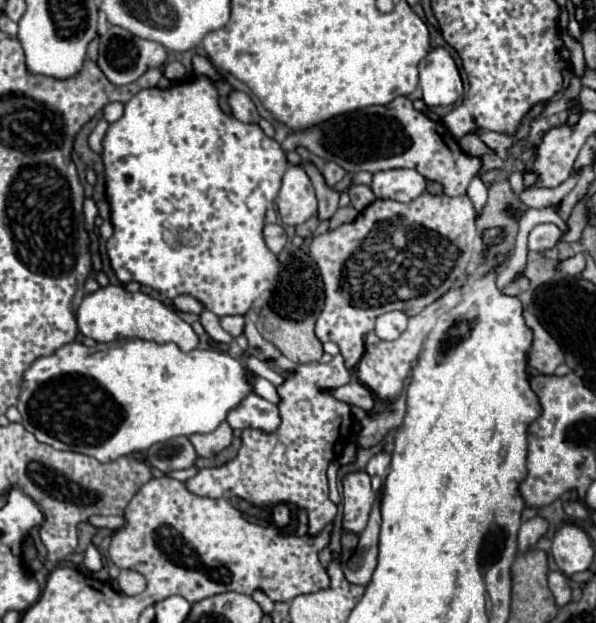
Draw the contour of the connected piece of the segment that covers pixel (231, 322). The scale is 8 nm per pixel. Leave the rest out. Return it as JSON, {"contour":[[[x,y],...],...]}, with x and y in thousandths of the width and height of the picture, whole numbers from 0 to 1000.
{"contour":[[[376,507],[369,510],[369,523],[389,539],[399,543],[409,533],[409,510],[406,507]]]}

